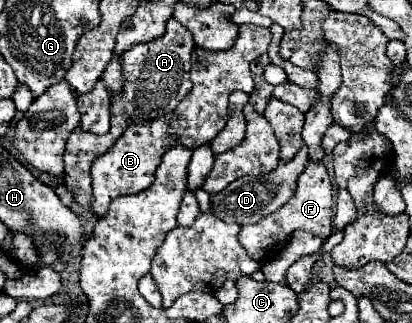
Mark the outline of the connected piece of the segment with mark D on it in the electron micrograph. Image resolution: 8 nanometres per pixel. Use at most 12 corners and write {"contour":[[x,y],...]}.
{"contour":[[294,160],[262,176],[234,180],[212,196],[214,216],[256,224],[294,196],[310,160]]}

